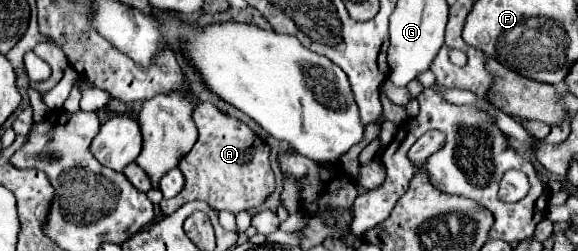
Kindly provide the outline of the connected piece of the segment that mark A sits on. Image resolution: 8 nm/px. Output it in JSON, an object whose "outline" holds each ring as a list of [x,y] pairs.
{"outline":[[[204,101],[198,105],[198,141],[188,155],[180,159],[178,169],[184,173],[184,189],[166,201],[160,201],[164,215],[172,215],[188,201],[202,199],[216,211],[246,211],[260,207],[276,189],[274,171],[270,167],[270,147],[242,121],[222,113],[216,105]]]}

